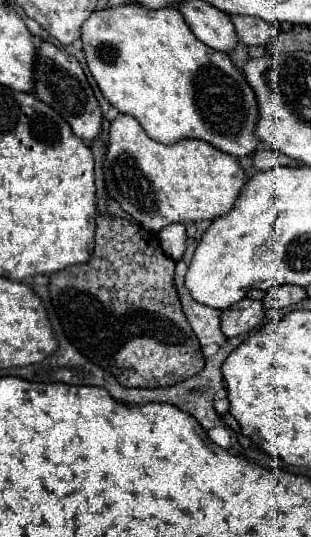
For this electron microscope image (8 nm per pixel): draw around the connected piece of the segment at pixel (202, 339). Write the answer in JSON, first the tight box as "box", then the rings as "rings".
{"box":[175,261,227,345],"rings":[[[177,261],[177,269],[175,269],[175,281],[177,281],[177,291],[183,303],[183,311],[195,331],[195,335],[199,337],[199,343],[205,345],[223,345],[227,341],[227,337],[221,331],[221,311],[201,305],[197,301],[191,301],[191,295],[187,293],[185,285],[183,285],[183,277],[185,277],[187,265],[183,261]]]}

